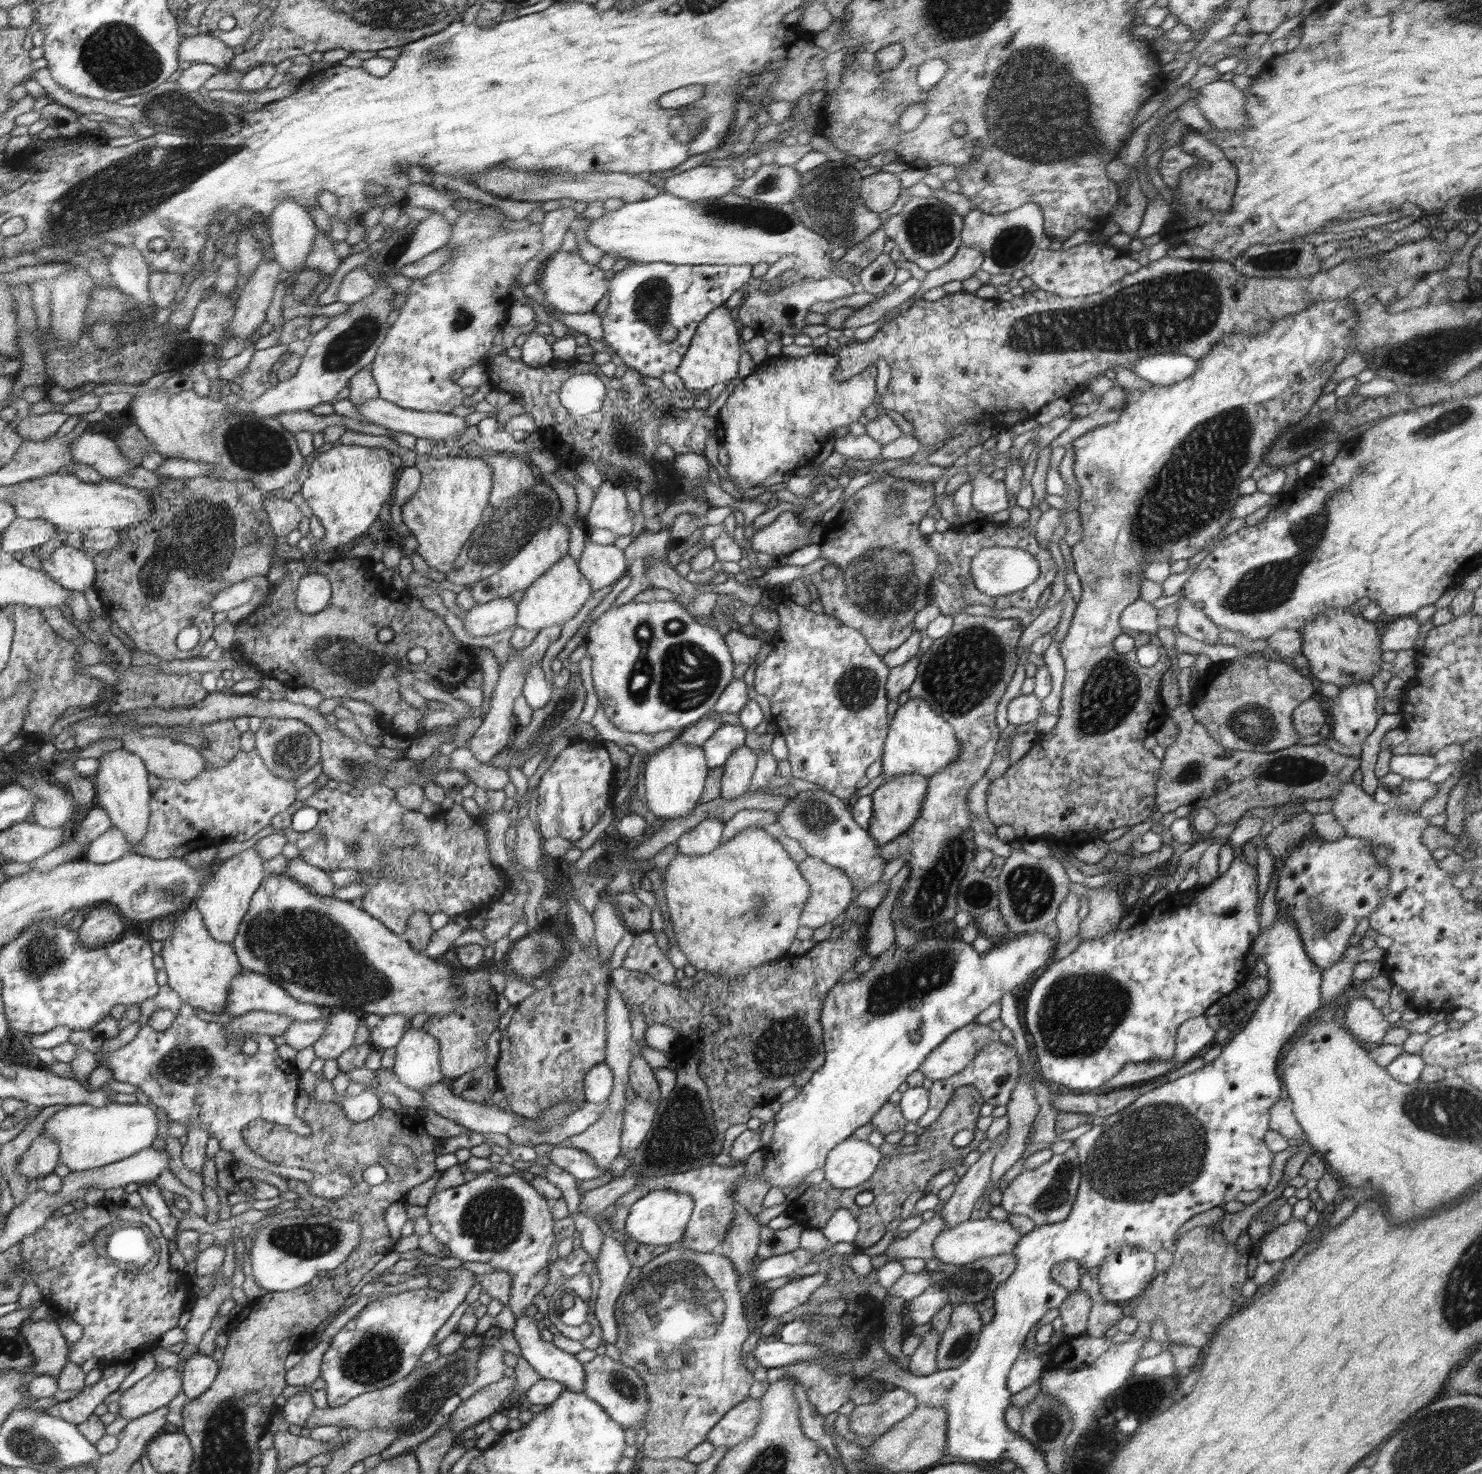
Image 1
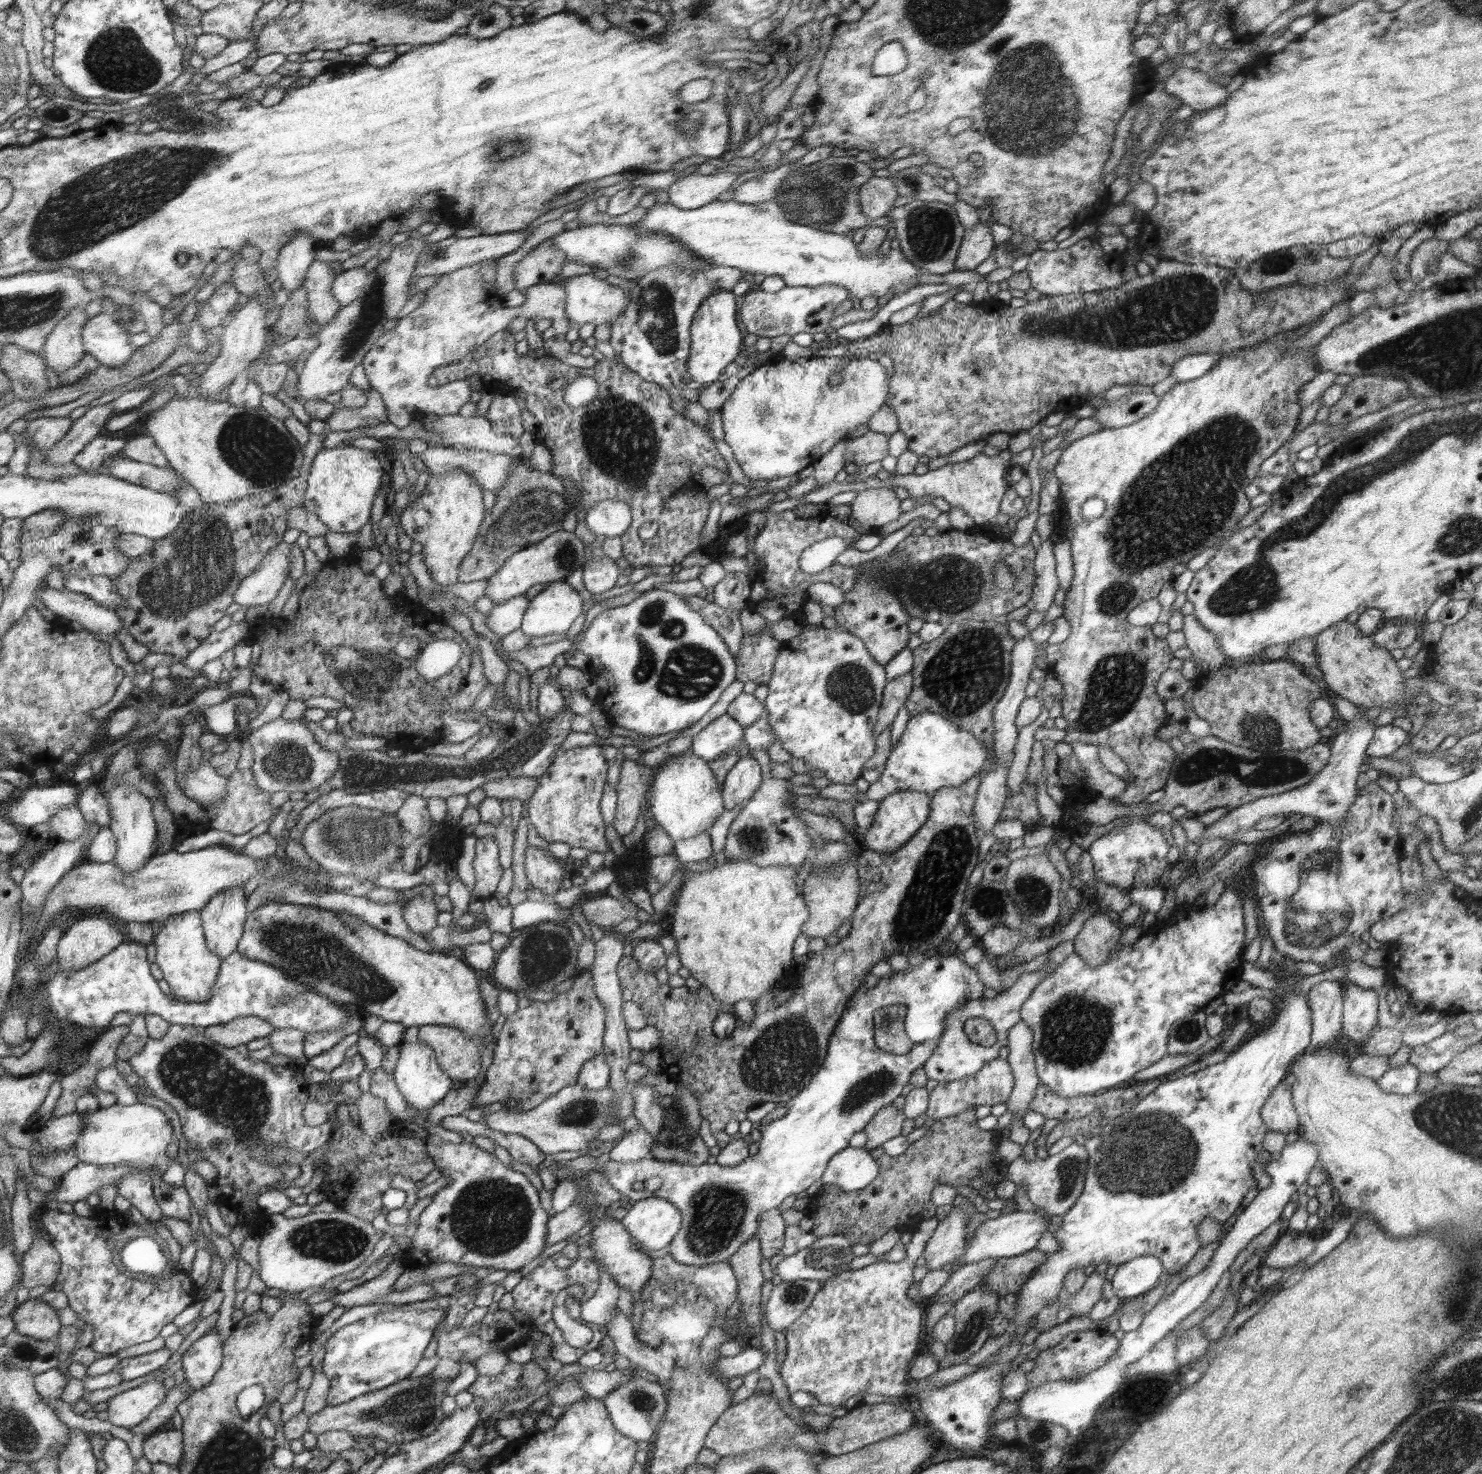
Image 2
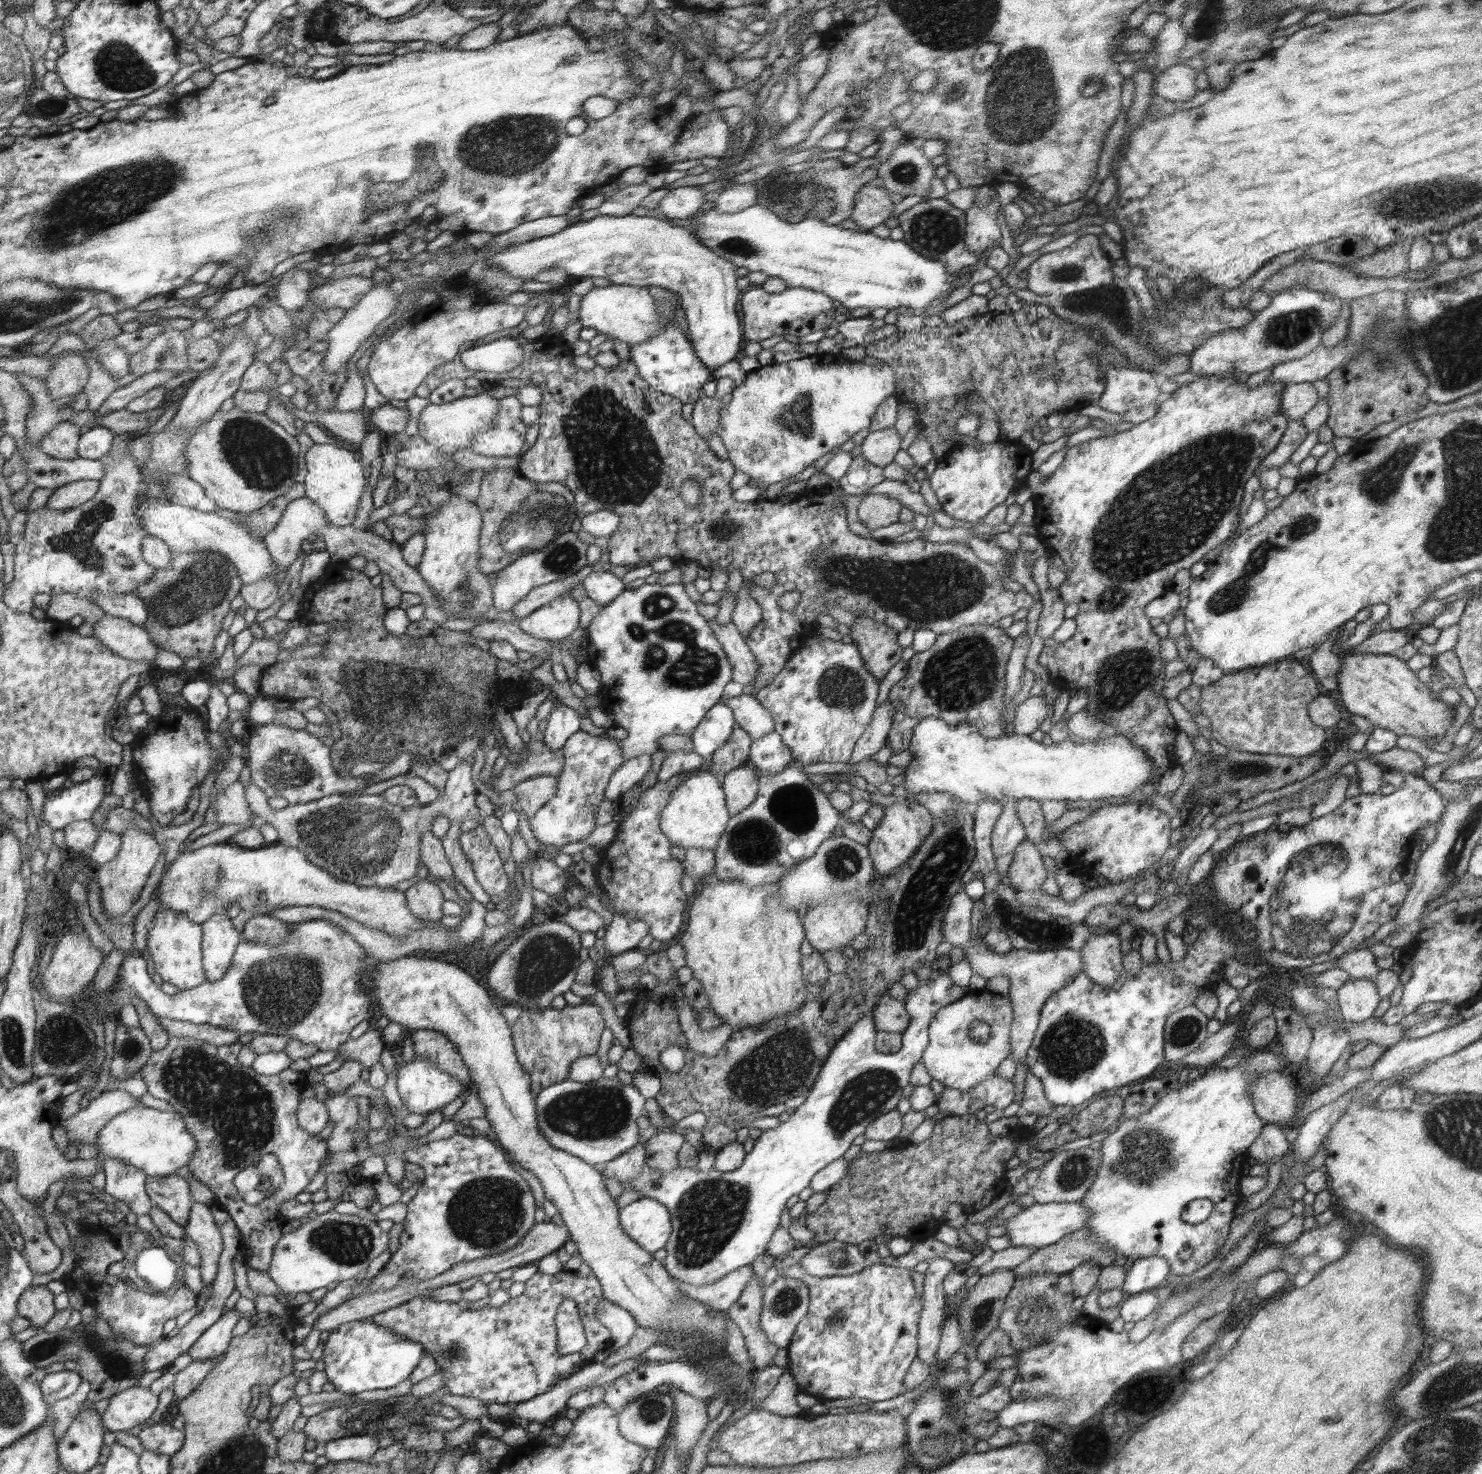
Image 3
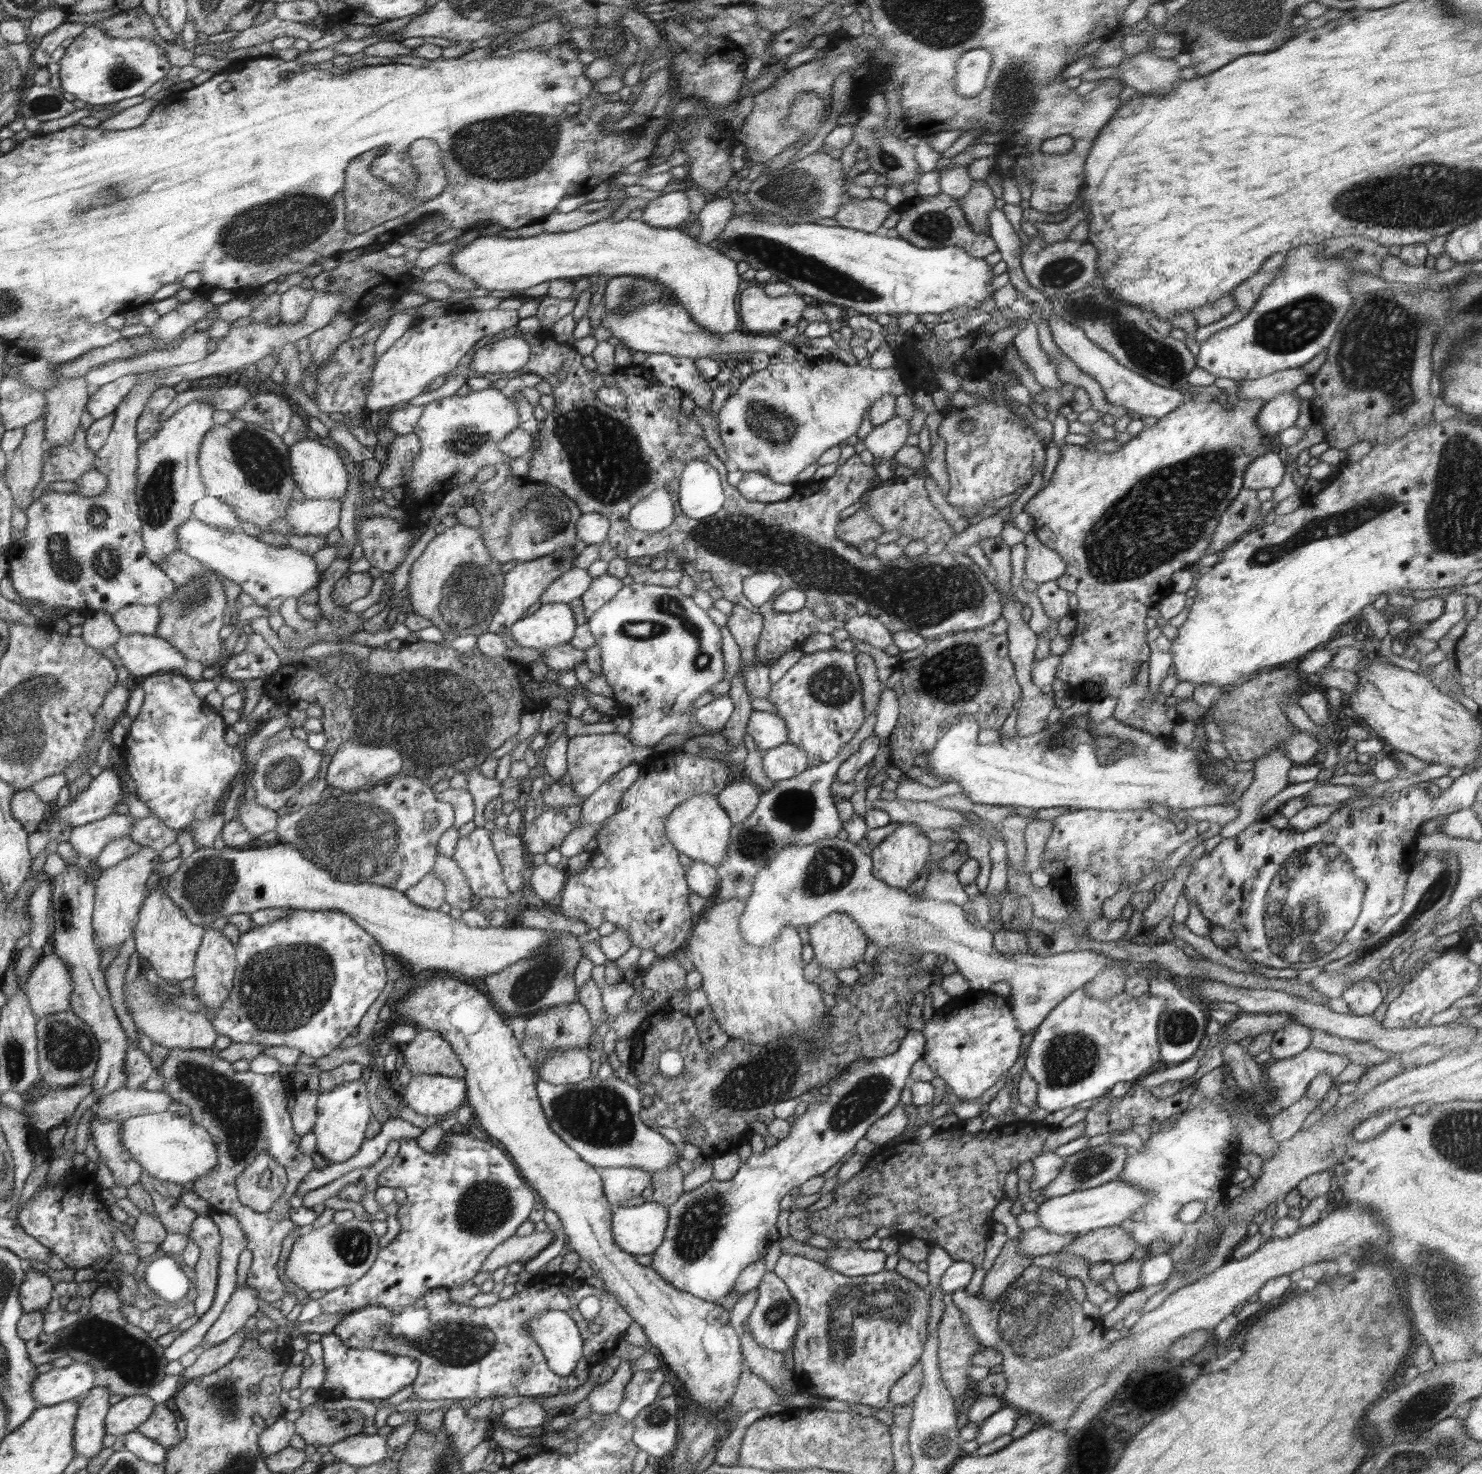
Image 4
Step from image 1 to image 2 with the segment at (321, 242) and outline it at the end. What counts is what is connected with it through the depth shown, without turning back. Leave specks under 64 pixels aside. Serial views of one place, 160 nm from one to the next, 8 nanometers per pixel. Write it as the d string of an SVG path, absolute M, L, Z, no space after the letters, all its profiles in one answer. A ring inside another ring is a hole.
M314 260L303 283L304 289L307 290L307 312L311 314L313 322L322 326L328 324L342 309L332 292L337 276L331 264L332 262L326 260L324 262Z

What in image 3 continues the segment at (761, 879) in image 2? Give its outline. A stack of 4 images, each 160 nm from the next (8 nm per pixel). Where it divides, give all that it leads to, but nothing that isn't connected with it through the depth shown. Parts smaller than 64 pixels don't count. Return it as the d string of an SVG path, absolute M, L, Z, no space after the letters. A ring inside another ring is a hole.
M711 879L704 882L700 894L696 892L690 904L689 923L679 940L684 946L686 967L691 968L693 978L702 983L714 1014L734 1031L764 1027L778 1016L796 1012L810 999L806 981L802 980L800 954L805 928L802 928L803 922L800 922L796 911L785 908L780 891L781 886L777 882L753 886L746 884L745 880ZM769 900L778 901L779 906L769 910Z

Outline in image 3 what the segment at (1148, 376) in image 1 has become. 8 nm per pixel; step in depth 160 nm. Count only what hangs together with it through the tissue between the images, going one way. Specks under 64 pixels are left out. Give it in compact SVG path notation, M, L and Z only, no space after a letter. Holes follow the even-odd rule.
M1304 285L1277 292L1252 322L1239 329L1214 333L1195 348L1191 352L1189 371L1206 376L1234 373L1247 377L1304 358L1323 344L1323 332L1333 326L1344 303L1338 297L1324 298L1320 291L1310 290Z

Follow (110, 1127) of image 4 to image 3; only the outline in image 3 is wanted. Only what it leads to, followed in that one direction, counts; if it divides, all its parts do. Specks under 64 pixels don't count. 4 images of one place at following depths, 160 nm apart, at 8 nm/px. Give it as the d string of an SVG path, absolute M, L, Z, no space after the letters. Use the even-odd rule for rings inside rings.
M104 1158L102 1166L106 1175L104 1192L125 1202L134 1214L148 1214L152 1210L154 1204L145 1189L148 1174L118 1158Z

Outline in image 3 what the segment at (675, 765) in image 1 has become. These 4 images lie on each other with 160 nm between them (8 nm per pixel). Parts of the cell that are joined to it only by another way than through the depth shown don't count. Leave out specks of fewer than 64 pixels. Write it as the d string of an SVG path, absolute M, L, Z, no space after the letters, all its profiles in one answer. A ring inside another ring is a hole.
M703 767L690 771L689 777L676 787L665 810L661 812L660 825L673 846L679 846L685 849L701 848L702 850L714 850L720 837L724 834L730 819L731 814L725 800L723 775L712 773L708 770L708 767Z

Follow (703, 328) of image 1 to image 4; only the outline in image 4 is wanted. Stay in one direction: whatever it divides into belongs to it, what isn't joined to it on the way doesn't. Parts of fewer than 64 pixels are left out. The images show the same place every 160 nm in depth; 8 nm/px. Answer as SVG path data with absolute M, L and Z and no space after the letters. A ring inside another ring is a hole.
M612 218L584 226L572 232L546 232L527 238L506 238L499 235L479 236L453 257L449 267L456 273L472 279L478 289L484 290L526 290L544 282L578 278L595 279L600 275L640 276L648 278L676 296L693 319L707 331L721 335L738 330L741 317L736 314L736 298L740 292L740 276L736 270L736 261L727 257L718 249L702 244L688 229L654 228L639 220L613 222Z

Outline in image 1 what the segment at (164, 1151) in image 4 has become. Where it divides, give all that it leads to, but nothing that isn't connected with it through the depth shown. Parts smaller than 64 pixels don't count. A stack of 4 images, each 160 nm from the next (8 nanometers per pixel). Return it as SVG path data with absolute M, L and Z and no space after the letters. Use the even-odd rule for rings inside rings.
M144 1099L136 1104L108 1104L104 1107L94 1107L88 1104L66 1106L64 1109L50 1116L44 1123L44 1131L40 1136L50 1136L60 1148L59 1163L67 1166L70 1171L86 1172L92 1168L106 1167L108 1164L118 1163L138 1152L145 1151L152 1146L158 1136L159 1120L152 1110L152 1105Z

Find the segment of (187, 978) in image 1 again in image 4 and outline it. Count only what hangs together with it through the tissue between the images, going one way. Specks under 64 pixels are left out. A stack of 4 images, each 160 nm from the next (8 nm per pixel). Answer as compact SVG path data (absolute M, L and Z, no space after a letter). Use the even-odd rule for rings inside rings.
M158 886L146 898L134 927L136 952L147 967L154 968L160 977L173 984L195 975L197 951L204 936L204 926L194 924L185 911L174 904L169 894Z

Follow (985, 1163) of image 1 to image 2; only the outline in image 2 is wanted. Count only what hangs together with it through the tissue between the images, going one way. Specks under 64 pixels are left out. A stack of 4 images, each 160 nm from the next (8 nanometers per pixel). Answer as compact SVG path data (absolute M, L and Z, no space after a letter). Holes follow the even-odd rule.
M954 1206L952 1212L936 1227L934 1235L924 1240L923 1254L929 1271L943 1269L950 1262L958 1265L958 1260L961 1260L966 1250L965 1220L968 1218L961 1208Z

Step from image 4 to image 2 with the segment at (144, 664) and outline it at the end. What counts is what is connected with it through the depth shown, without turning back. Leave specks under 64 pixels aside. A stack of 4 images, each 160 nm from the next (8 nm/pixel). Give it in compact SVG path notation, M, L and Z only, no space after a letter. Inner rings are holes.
M39 587L38 598L59 619L80 623L84 631L113 636L124 629L114 609L106 609L78 592Z

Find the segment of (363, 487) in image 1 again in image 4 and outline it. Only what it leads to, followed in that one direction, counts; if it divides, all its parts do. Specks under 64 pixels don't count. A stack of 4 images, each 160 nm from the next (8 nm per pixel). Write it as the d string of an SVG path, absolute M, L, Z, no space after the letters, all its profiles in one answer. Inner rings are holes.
M307 437L292 444L289 448L289 463L293 467L293 480L305 494L305 498L312 500L338 499L341 502L348 486L348 471L345 467L346 464L342 464L342 456L338 456L336 450Z

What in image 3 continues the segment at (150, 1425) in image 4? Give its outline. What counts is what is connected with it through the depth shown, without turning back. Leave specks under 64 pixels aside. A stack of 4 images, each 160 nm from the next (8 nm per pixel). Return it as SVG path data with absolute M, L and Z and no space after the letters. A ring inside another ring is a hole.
M167 1418L142 1428L138 1436L145 1449L168 1456L176 1455L185 1442L185 1432L176 1429Z

